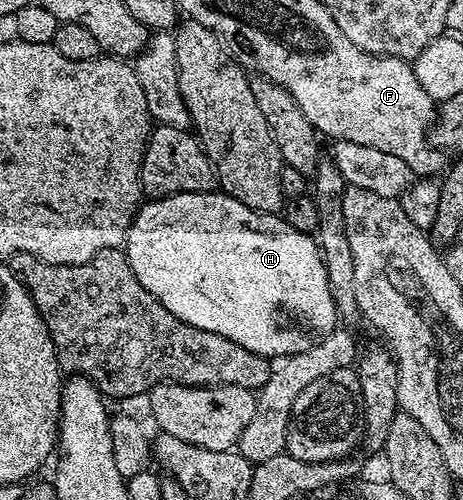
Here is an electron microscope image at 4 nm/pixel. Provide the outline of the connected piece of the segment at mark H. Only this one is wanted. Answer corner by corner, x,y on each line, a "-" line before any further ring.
221,192
170,194
166,198
150,200
139,205
137,214
130,221
130,230
126,234
124,243
124,253
136,280
140,280
140,284
145,290
163,308
172,312
172,316
176,316
182,322
200,328
204,332
216,332
220,336
240,344
240,348
248,348
248,352
258,354
262,358
281,360
312,348
314,343
328,337
336,329
337,322
334,321
339,321
340,318
337,308
334,307
332,292
328,288
328,274
322,263
322,254
318,251
317,241
310,234
292,228
286,222
285,217
279,216
277,213
261,214
259,210
248,208
244,204
240,204
240,200

